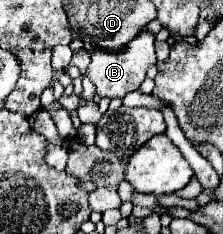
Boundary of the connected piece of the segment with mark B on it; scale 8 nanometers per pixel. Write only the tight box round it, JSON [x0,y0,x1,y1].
[88,29,156,97]

